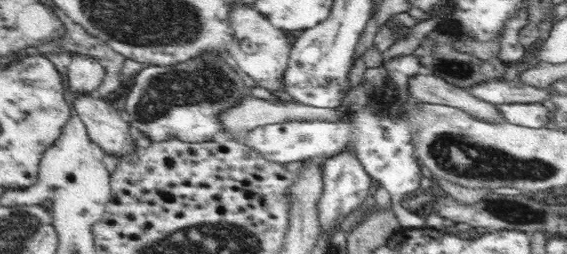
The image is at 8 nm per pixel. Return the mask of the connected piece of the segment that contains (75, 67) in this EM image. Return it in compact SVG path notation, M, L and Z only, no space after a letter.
M66 54L66 60L69 94L96 94L106 74L105 63L80 54Z

